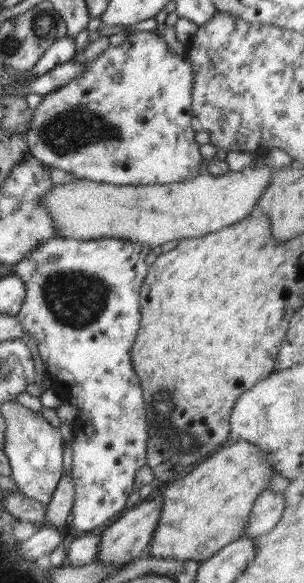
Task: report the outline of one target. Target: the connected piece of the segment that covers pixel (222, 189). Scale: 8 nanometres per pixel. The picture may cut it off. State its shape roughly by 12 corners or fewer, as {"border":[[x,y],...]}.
{"border":[[275,169],[168,185],[76,178],[42,205],[57,236],[152,248],[239,222]]}

